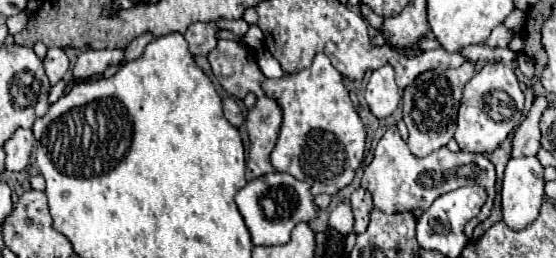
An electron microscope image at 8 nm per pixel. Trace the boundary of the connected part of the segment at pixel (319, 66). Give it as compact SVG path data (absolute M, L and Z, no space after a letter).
M319 53L309 69L283 79L265 79L263 89L275 97L283 109L283 125L277 145L271 153L275 171L291 173L293 177L311 183L313 195L335 195L353 181L353 173L363 161L365 127L359 119L343 77L331 61Z

